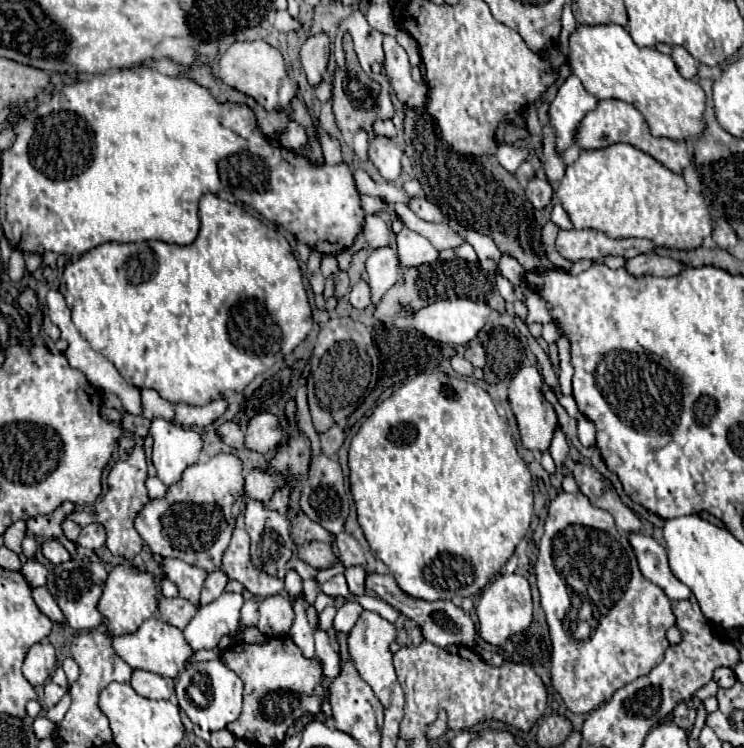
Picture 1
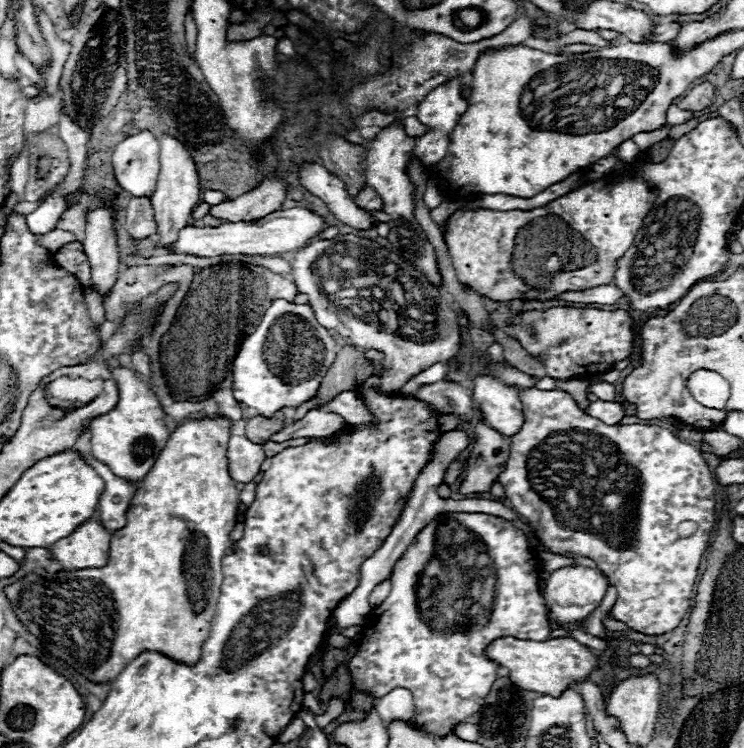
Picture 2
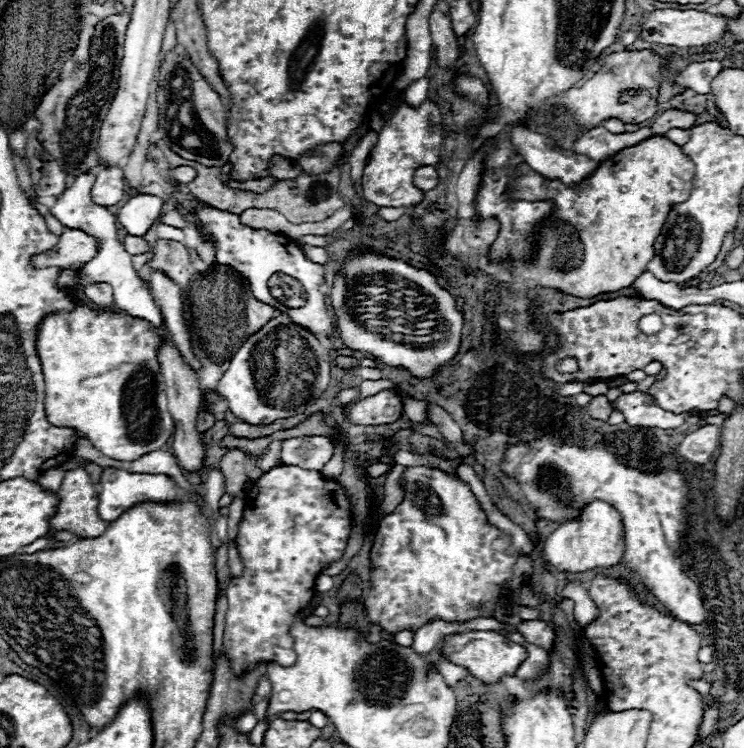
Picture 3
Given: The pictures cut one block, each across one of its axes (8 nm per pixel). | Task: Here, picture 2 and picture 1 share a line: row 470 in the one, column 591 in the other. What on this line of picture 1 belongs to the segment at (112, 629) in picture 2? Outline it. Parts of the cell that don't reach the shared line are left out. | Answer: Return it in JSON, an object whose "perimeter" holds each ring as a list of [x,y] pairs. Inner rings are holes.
{"perimeter":[[[624,142],[612,144],[602,150],[582,150],[578,160],[566,168],[556,196],[560,198],[560,204],[568,212],[576,230],[594,228],[610,238],[648,238],[656,246],[672,250],[698,248],[704,238],[712,234],[712,216],[708,206],[704,204],[702,194],[692,190],[680,174],[670,172],[650,154]]]}

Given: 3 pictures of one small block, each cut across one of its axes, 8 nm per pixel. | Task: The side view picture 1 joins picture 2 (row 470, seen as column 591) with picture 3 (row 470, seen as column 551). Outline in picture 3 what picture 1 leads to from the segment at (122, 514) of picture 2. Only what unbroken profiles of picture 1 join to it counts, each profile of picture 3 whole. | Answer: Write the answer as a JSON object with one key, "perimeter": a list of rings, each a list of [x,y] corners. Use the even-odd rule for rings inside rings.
{"perimeter":[[[106,468],[102,472],[100,478],[102,484],[102,492],[98,496],[98,514],[104,522],[114,522],[118,520],[126,510],[130,510],[134,504],[142,504],[142,502],[160,502],[160,504],[168,504],[178,500],[176,494],[176,482],[166,476],[166,474],[130,474],[126,470],[114,470],[114,468]]]}

